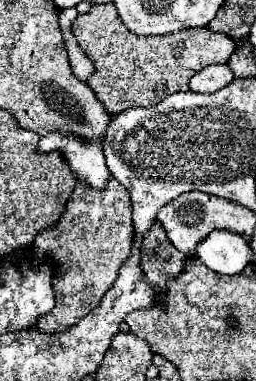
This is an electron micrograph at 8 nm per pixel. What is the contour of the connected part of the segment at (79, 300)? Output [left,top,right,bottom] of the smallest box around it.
[34,176,132,332]

